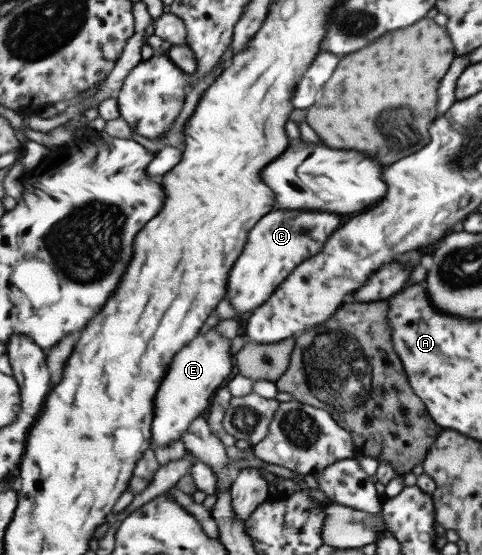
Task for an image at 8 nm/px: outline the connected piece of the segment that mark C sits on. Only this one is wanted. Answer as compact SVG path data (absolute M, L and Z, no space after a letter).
M282 209L272 211L268 217L252 229L252 237L248 239L248 249L244 249L244 257L232 269L232 279L229 279L227 296L231 297L237 316L252 313L266 301L270 300L280 284L295 272L306 259L318 255L330 235L341 227L342 217L334 213L318 213L318 211L296 211Z

